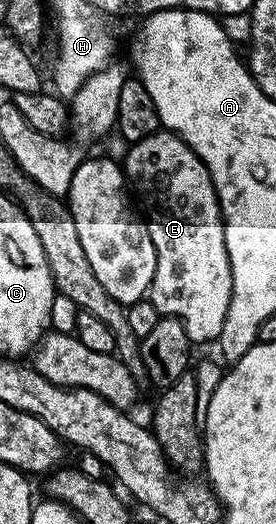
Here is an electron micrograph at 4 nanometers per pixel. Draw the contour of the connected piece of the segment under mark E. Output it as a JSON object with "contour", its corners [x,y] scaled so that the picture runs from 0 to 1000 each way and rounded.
{"contour":[[[598,246],[467,275],[460,288],[457,347],[493,374],[565,475],[565,521],[536,569],[565,582],[576,603],[649,609],[692,656],[772,656],[797,628],[812,628],[812,605],[826,605],[841,506],[812,460],[790,370],[754,323],[649,258]]]}

